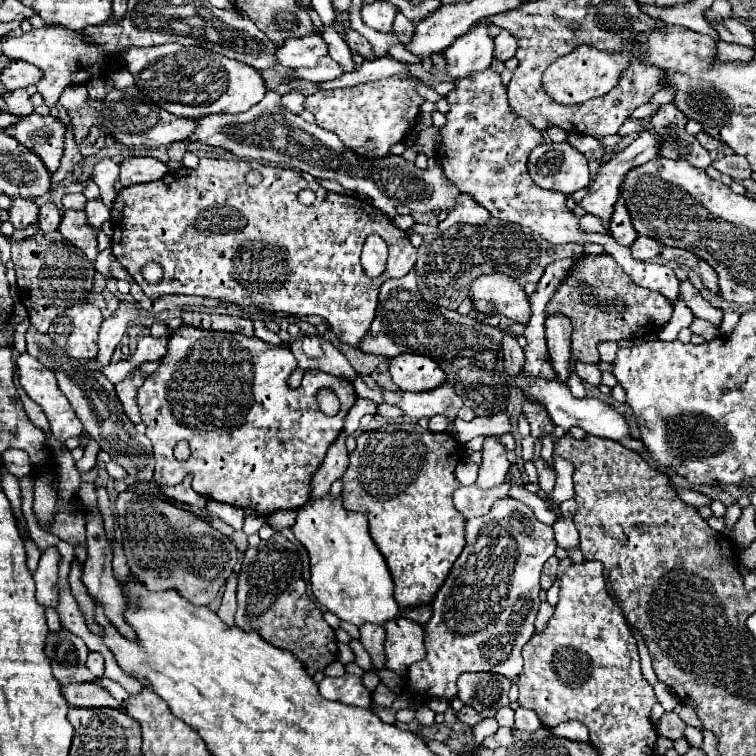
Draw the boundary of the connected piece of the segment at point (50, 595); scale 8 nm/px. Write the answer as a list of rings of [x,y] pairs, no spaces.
[[[48,547],[42,551],[38,569],[34,573],[36,581],[36,599],[44,607],[56,607],[58,605],[58,565],[62,561],[62,555],[56,547]]]

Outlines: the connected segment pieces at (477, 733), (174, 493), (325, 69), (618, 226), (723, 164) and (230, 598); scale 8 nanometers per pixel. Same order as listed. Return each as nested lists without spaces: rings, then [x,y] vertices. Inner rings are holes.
[[[484,719],[484,721],[480,721],[480,723],[474,727],[474,737],[476,737],[476,741],[480,741],[480,745],[482,745],[484,739],[486,739],[486,737],[492,737],[496,731],[498,731],[498,723],[496,723],[494,719]]]
[[[188,481],[178,483],[178,485],[174,485],[174,487],[164,487],[164,489],[162,489],[162,493],[164,493],[168,499],[172,499],[172,501],[188,503],[188,505],[198,507],[198,509],[202,509],[202,507],[204,507],[204,497],[200,497],[200,495],[190,487],[190,483],[188,483]]]
[[[324,57],[322,63],[318,63],[312,69],[292,69],[291,78],[324,83],[324,81],[332,81],[340,75],[344,75],[344,69],[338,63],[334,63],[332,57]]]
[[[622,195],[618,197],[618,201],[614,205],[614,215],[610,219],[610,231],[612,231],[612,237],[620,245],[626,245],[626,247],[630,247],[636,241],[636,237],[638,237],[638,233],[636,233],[636,229],[632,225],[632,219],[630,219],[630,213],[626,209],[626,203],[624,203],[624,197]]]
[[[734,153],[734,155],[728,155],[728,157],[724,157],[724,159],[714,161],[712,167],[718,169],[720,173],[730,175],[732,179],[748,179],[750,173],[752,173],[748,159],[742,157],[742,155],[736,155],[736,153]]]
[[[230,575],[218,615],[226,625],[234,625],[234,613],[236,613],[236,575]]]

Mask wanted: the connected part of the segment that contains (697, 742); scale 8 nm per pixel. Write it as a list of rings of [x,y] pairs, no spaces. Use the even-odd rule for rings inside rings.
[[[687,726],[684,730],[684,736],[687,738],[691,747],[701,748],[701,743],[703,741],[702,731],[692,726]]]

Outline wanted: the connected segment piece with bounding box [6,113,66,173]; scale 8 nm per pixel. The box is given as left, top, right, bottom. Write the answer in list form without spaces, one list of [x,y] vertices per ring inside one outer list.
[[[38,113],[26,115],[20,123],[6,129],[16,141],[32,147],[42,159],[48,171],[58,171],[60,159],[64,155],[64,139],[66,139],[66,125],[54,115],[42,117]]]

